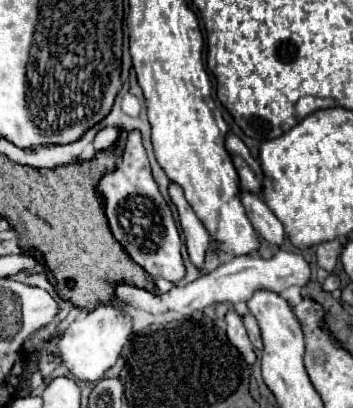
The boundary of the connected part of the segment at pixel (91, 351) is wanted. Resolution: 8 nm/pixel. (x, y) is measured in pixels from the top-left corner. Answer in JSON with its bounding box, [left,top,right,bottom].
[53,304,131,382]

